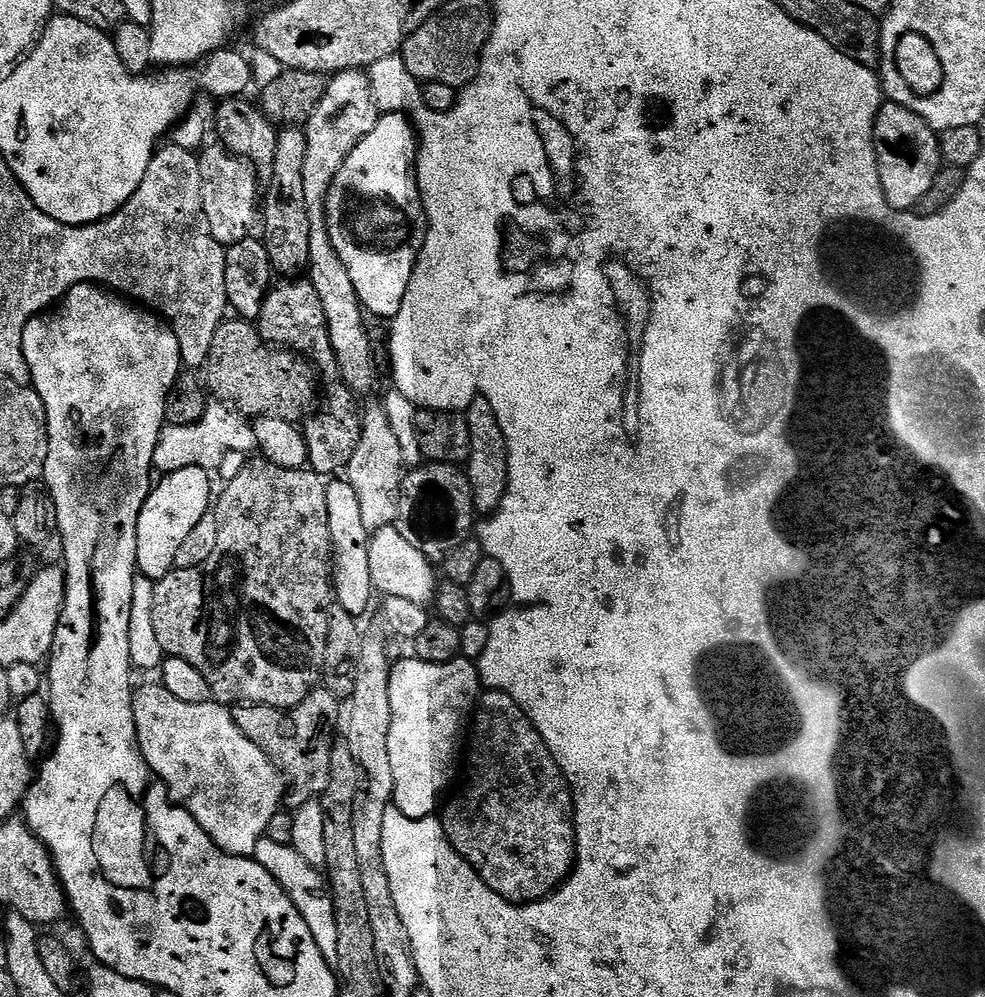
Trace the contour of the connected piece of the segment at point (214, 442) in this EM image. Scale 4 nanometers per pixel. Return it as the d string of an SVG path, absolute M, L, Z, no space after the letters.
M209 403L207 410L190 426L174 426L168 424L158 438L158 446L154 450L153 469L157 473L167 474L186 470L187 468L206 468L216 470L226 452L255 453L256 435L252 429L253 421L243 412L223 403Z

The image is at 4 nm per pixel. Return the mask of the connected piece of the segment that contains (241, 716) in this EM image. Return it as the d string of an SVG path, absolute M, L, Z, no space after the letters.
M320 686L301 704L287 710L265 704L241 704L233 707L231 713L242 734L266 754L284 777L289 809L301 808L307 800L323 797L330 778L332 745L338 736L336 723L342 720L342 704L333 692Z

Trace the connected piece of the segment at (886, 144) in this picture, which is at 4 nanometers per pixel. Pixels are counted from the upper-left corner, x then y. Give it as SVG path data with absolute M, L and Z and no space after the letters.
M891 102L881 103L874 130L872 131L874 151L878 158L878 174L886 202L895 212L915 209L916 203L934 186L934 178L940 173L942 157L940 137L914 110Z

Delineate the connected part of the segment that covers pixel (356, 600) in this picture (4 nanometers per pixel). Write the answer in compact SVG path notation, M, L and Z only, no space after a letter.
M332 478L327 481L326 514L332 543L332 591L335 603L346 614L360 618L372 604L374 589L370 578L370 534L362 523L362 509L358 506L358 494L347 479Z

